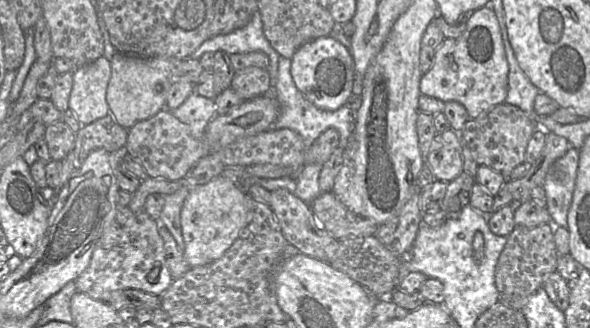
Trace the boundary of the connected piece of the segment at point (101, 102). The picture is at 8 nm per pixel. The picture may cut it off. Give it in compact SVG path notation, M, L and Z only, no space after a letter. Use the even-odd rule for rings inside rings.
M107 58L96 61L73 72L73 86L69 110L73 111L82 126L110 115L107 90L111 78L111 65Z

